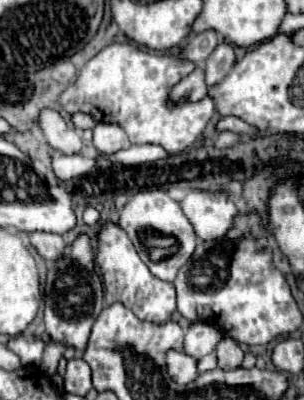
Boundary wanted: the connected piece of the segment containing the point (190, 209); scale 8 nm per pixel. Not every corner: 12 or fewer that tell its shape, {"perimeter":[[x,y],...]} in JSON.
{"perimeter":[[193,189],[181,207],[197,237],[221,239],[237,215],[227,193]]}

